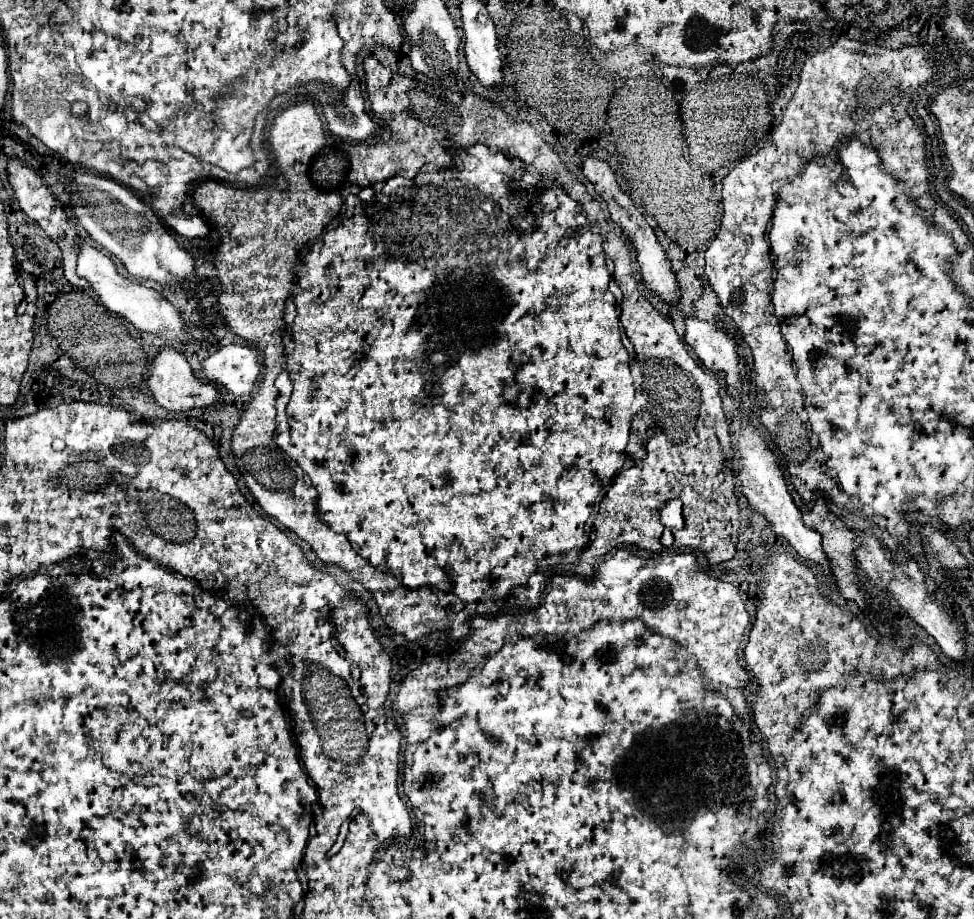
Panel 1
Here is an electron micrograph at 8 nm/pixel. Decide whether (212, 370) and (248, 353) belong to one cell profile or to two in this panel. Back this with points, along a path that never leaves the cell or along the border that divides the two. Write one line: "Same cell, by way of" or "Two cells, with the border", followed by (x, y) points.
Same cell, by way of (221, 357)

